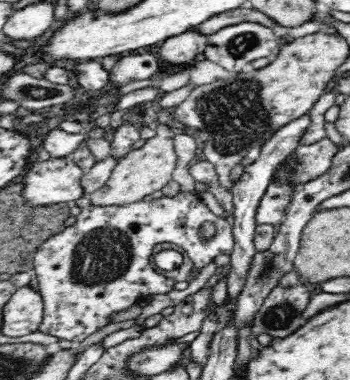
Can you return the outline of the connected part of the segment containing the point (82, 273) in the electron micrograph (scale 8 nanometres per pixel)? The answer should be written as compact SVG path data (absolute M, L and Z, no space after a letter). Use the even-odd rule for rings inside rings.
M180 191L172 198L162 196L151 201L137 201L119 207L90 205L81 209L73 225L43 240L34 253L33 275L39 282L39 293L45 310L39 331L61 339L69 339L74 344L80 343L88 335L106 325L109 314L131 307L136 300L147 299L150 293L171 291L175 281L155 273L149 266L153 258L151 249L164 241L179 245L185 251L185 255L193 261L194 267L199 270L212 263L213 257L230 256L235 249L231 222L213 214L211 209L201 202L197 192L189 194ZM205 222L215 224L215 237L211 237L211 241L203 241L198 235L199 226Z

